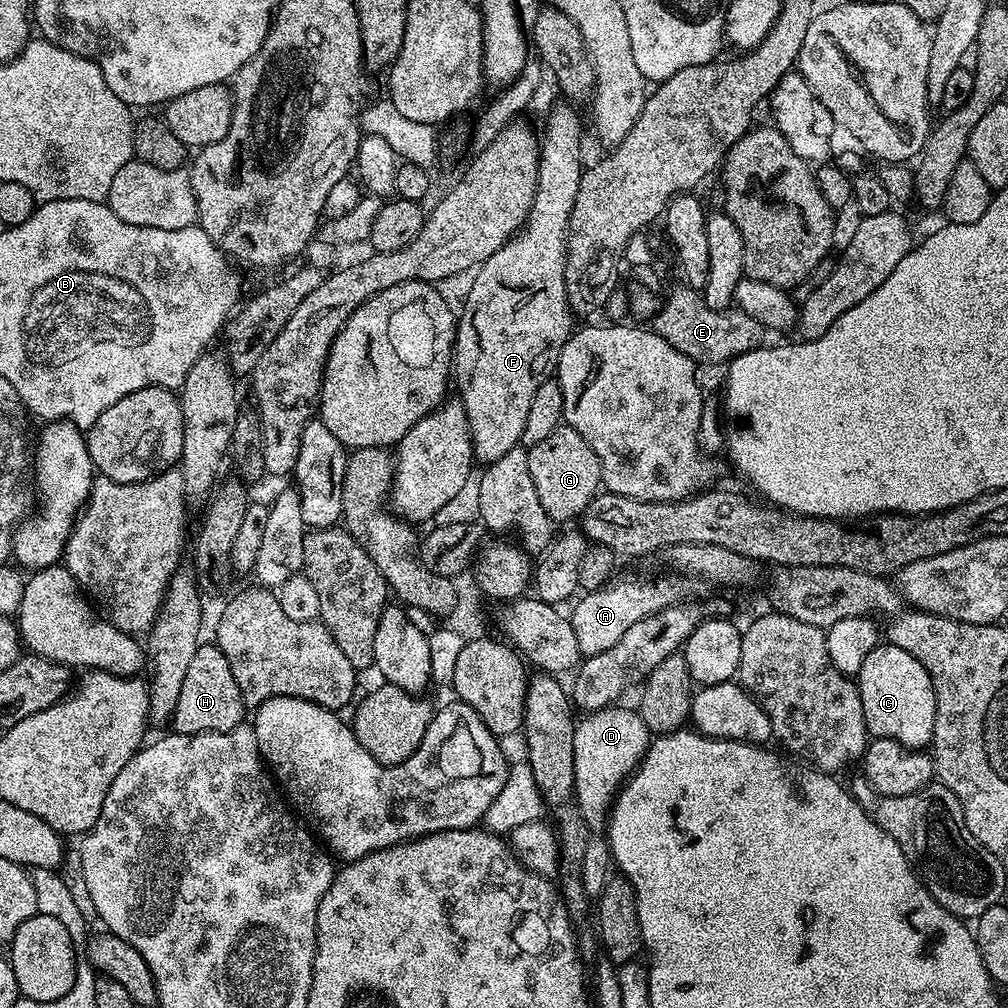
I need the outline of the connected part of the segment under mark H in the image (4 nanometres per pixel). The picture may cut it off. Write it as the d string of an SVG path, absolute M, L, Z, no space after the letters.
M215 642L201 643L186 670L182 691L178 694L178 704L170 721L171 731L177 736L193 736L203 732L229 732L239 724L245 723L244 715L246 715L244 699L238 690L238 682L234 682L230 662L226 662L226 654L222 654L222 650Z

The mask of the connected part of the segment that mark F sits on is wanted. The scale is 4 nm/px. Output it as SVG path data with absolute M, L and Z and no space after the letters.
M559 101L560 104L556 105L550 112L548 120L546 122L546 128L540 138L541 149L540 149L540 160L539 160L539 182L536 184L536 192L534 202L531 204L531 210L528 211L528 216L524 222L523 227L512 236L506 243L503 244L498 250L494 252L480 265L473 273L473 278L466 298L464 300L464 306L460 313L457 321L456 341L453 344L453 377L454 384L458 386L459 399L464 409L467 412L468 428L471 430L471 442L473 457L477 463L487 466L493 464L498 458L502 458L506 452L512 448L517 447L520 444L520 438L522 429L526 426L527 411L530 410L531 399L534 398L534 393L538 386L544 379L549 377L550 373L555 371L555 367L559 361L561 346L571 336L574 325L574 314L570 308L568 302L567 288L565 284L565 266L567 264L568 254L568 230L569 230L569 216L572 213L574 200L578 194L578 187L581 181L581 174L584 169L584 162L582 162L582 152L580 150L582 146L582 124L575 108L571 103L567 101Z

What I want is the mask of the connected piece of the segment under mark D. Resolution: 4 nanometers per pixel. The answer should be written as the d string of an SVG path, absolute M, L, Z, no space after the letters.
M613 706L587 713L577 723L574 736L574 803L590 830L585 857L582 858L582 886L589 899L597 899L612 870L606 835L609 812L616 793L644 759L652 733L637 709Z

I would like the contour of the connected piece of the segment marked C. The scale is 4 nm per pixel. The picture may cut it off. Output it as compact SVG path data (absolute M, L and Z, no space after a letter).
M877 643L860 667L858 687L862 714L869 733L876 738L890 738L904 748L924 750L932 743L936 721L936 691L926 674L926 666L898 646Z

